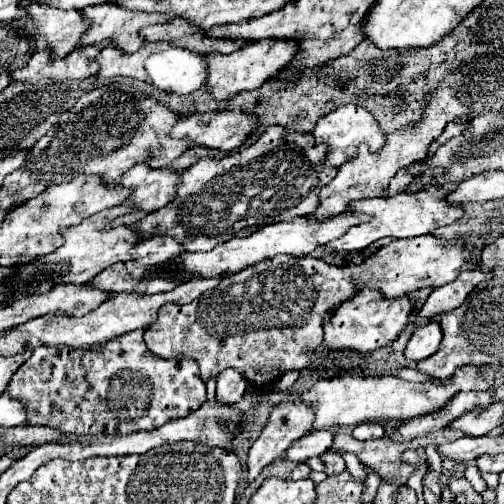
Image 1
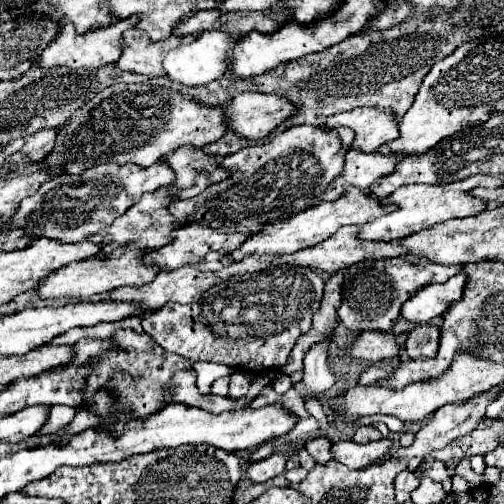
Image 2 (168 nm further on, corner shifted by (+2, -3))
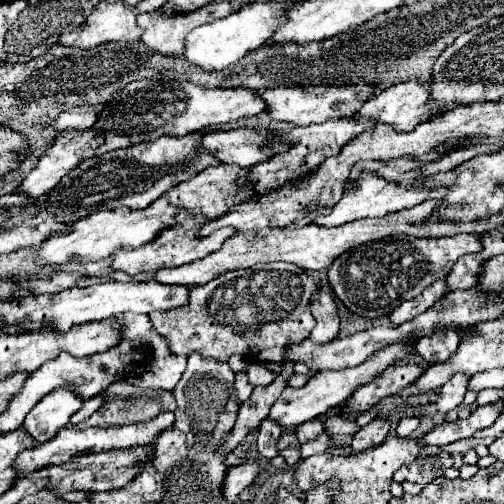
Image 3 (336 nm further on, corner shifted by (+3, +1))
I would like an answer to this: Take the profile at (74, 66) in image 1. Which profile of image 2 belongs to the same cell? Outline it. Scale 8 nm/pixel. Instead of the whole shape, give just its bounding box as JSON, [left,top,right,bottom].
[36,17,136,69]

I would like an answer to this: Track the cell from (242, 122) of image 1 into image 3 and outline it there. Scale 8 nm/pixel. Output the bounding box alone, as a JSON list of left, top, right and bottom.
[261,81,377,125]

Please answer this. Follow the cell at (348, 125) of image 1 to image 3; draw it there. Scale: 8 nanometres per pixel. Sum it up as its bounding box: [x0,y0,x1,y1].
[359,81,431,131]

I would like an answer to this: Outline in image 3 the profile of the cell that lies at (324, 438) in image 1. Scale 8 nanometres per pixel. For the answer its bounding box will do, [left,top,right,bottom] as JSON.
[223,463,259,501]

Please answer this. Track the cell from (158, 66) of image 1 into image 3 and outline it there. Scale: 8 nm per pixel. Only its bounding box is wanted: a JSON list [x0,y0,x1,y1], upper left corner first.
[185,1,291,71]

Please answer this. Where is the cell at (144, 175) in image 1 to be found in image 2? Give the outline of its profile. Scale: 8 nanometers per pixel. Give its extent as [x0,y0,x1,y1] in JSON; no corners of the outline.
[160,147,228,201]

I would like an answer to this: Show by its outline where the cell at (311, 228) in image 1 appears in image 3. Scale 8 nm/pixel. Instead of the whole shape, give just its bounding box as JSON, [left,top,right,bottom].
[315,167,447,227]

